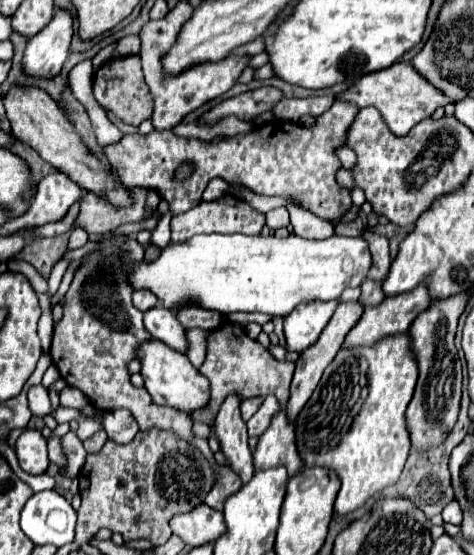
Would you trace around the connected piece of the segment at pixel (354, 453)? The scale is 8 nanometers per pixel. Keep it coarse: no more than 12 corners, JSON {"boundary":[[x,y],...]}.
{"boundary":[[407,334],[339,350],[297,422],[335,514],[397,482],[417,382]]}

